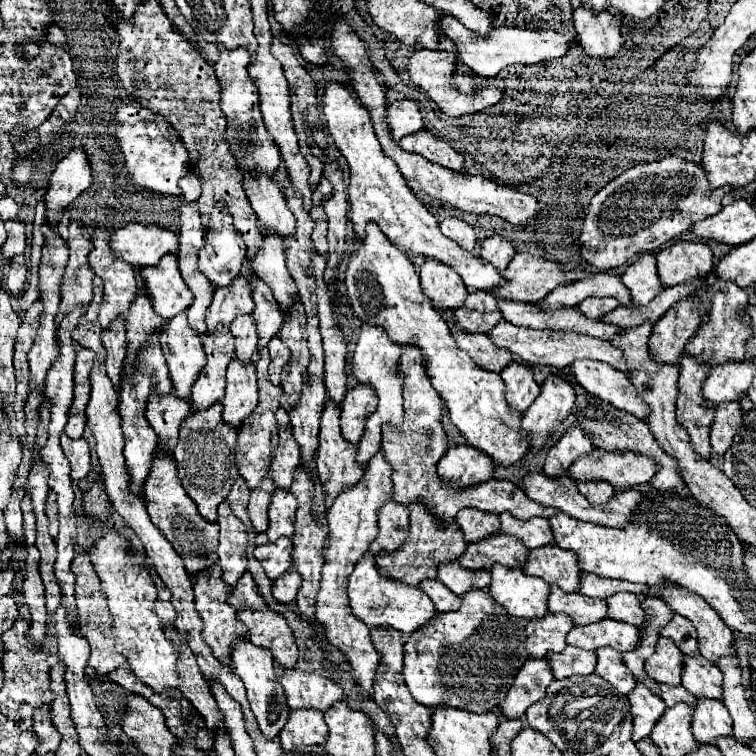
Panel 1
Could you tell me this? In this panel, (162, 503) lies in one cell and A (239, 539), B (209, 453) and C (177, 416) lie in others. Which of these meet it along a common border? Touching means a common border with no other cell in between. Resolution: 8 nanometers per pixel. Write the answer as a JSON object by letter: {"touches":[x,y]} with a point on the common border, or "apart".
{"A":{"touches":[217,541]},"B":{"touches":[188,495]},"C":{"touches":[165,457]}}

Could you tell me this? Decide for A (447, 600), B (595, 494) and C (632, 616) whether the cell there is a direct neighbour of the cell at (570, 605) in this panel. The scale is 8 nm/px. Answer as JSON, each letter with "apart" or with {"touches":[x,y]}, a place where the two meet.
{"A":"apart","B":"apart","C":{"touches":[605,606]}}

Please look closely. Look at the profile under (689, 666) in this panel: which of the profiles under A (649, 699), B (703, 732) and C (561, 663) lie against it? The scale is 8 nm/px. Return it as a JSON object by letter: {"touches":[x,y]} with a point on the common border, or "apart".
{"A":"apart","B":{"touches":[708,697]},"C":"apart"}

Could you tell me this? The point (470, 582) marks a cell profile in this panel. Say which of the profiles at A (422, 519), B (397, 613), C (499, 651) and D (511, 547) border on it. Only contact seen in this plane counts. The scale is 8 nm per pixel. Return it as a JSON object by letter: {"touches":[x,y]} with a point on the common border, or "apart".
{"A":{"touches":[441,563]},"B":"apart","C":{"touches":[473,588]},"D":{"touches":[470,568]}}

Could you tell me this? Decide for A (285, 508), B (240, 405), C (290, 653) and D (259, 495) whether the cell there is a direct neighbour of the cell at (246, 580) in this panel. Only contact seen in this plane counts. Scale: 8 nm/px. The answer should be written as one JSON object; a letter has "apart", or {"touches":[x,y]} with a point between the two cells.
{"A":"apart","B":"apart","C":{"touches":[251,607]},"D":"apart"}

